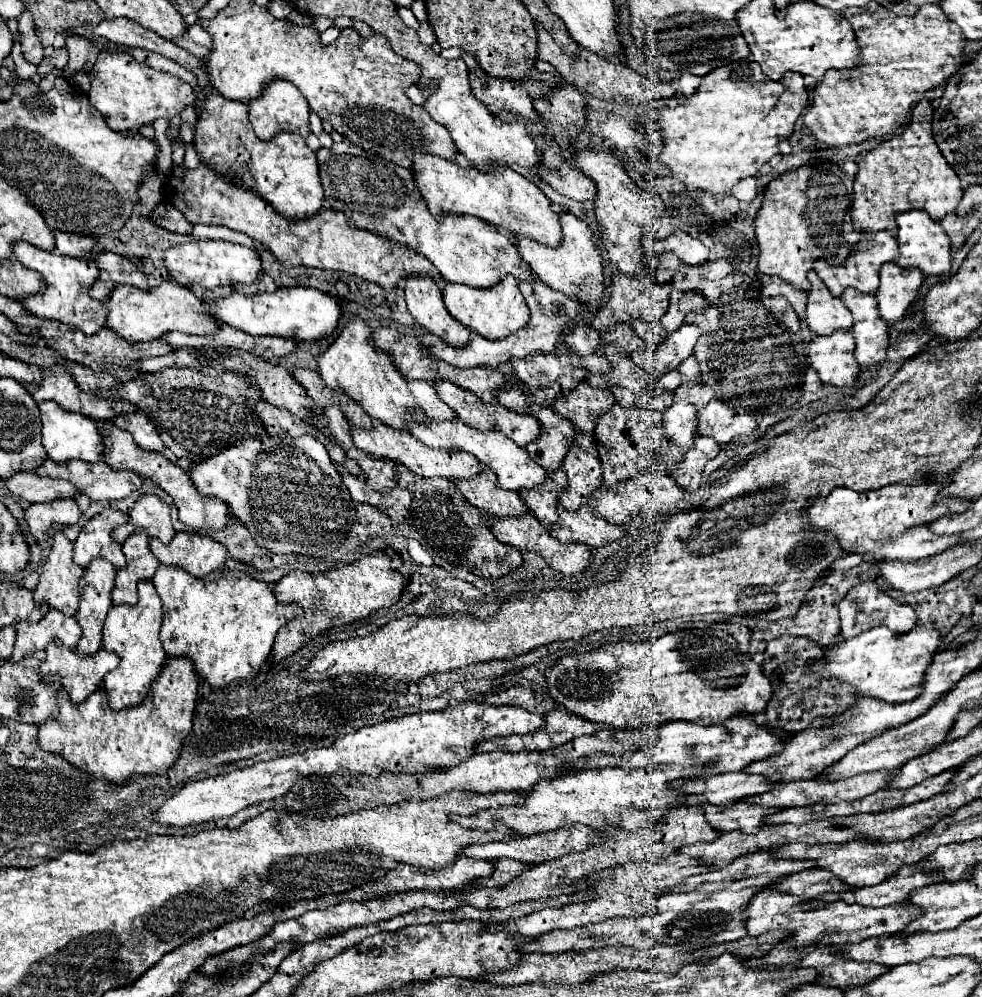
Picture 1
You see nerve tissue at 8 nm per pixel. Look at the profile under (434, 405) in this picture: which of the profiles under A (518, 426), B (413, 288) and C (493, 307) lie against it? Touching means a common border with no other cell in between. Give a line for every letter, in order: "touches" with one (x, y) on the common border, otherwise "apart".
A: touches (442, 400)
B: apart
C: apart

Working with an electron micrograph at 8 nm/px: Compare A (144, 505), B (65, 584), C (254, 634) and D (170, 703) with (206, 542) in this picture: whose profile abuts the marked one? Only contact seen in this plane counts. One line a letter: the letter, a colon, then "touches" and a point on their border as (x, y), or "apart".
A: touches (162, 541)
B: apart
C: touches (190, 573)
D: apart

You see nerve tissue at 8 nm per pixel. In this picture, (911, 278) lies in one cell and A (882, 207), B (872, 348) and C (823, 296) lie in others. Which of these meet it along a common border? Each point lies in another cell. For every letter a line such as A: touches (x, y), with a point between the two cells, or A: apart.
A: apart
B: touches (878, 310)
C: apart

